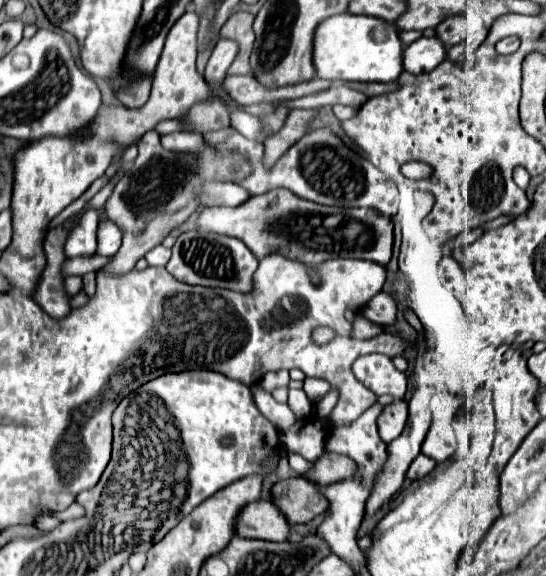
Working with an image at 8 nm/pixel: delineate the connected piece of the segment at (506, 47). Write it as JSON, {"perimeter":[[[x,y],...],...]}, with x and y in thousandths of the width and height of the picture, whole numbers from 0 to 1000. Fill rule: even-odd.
{"perimeter":[[[936,63],[936,66],[921,66],[910,73],[910,90],[914,94],[940,94],[947,83],[951,83],[951,66],[947,63]]]}

